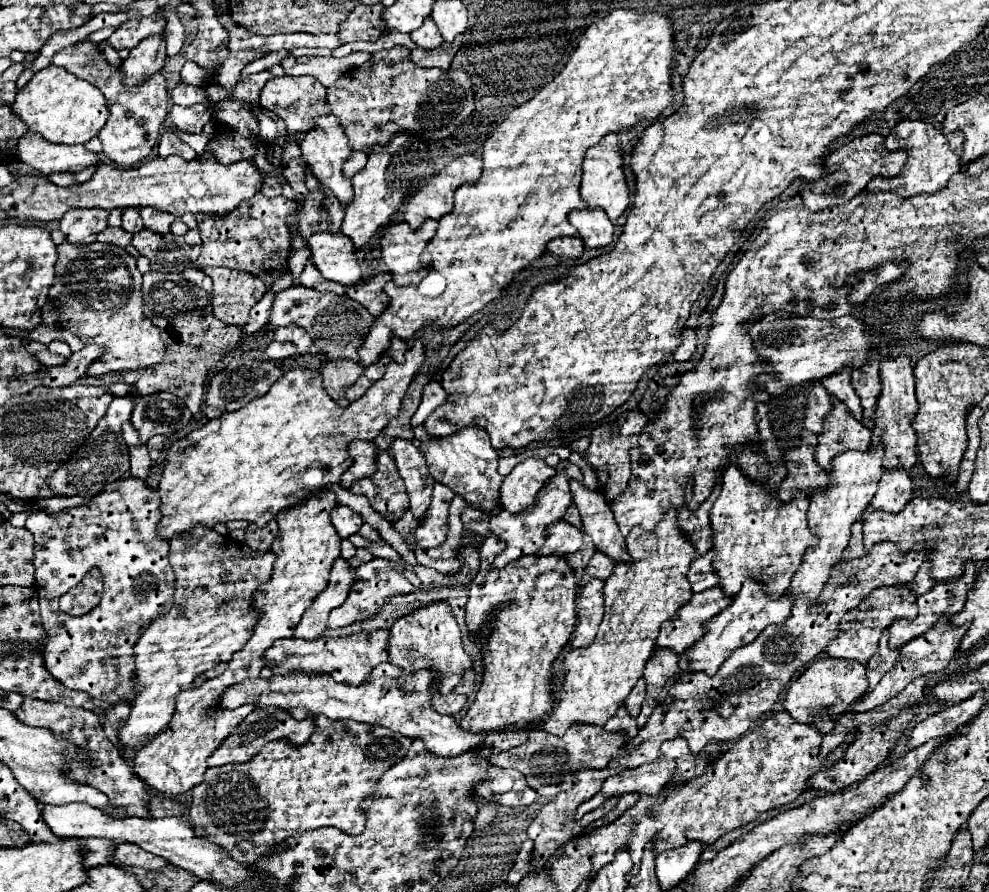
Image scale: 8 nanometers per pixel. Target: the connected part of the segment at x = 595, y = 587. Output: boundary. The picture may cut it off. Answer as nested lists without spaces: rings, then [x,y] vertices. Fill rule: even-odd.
[[[593,578],[585,588],[581,588],[577,624],[571,634],[571,648],[585,648],[595,640],[603,614],[605,614],[603,580]]]

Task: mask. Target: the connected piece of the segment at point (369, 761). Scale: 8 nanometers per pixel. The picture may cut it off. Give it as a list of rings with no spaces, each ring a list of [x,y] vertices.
[[[319,716],[315,730],[307,744],[293,748],[287,740],[267,744],[253,760],[243,764],[227,764],[221,768],[209,768],[205,780],[193,788],[193,802],[189,818],[199,838],[207,838],[213,844],[223,846],[235,860],[255,864],[259,858],[269,856],[277,844],[293,836],[295,832],[333,826],[345,834],[361,834],[365,828],[365,814],[361,800],[375,792],[379,776],[395,766],[411,748],[411,738],[399,736],[389,728],[373,724],[355,724],[355,720],[327,720]]]

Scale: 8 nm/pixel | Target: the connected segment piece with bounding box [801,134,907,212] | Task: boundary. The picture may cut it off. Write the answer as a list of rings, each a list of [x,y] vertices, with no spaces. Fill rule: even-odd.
[[[869,134],[869,136],[857,138],[849,144],[845,144],[843,148],[839,148],[837,152],[829,154],[827,160],[825,160],[825,168],[829,168],[831,172],[827,176],[811,182],[811,184],[805,184],[805,188],[801,192],[805,208],[811,210],[811,212],[821,212],[829,206],[841,204],[841,200],[851,200],[861,190],[865,190],[865,186],[875,176],[883,176],[883,178],[899,176],[899,172],[905,166],[907,154],[903,154],[903,152],[885,152],[883,140],[885,138],[881,134]]]

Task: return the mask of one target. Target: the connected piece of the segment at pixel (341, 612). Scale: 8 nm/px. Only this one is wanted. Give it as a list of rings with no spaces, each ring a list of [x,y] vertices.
[[[373,558],[369,564],[355,568],[355,574],[359,576],[359,580],[355,582],[355,588],[351,588],[351,596],[339,608],[331,610],[327,626],[329,628],[345,628],[345,626],[351,626],[355,622],[363,622],[367,618],[373,618],[377,612],[381,612],[383,604],[391,596],[415,592],[415,586],[403,576],[403,570],[405,570],[403,560],[391,562],[391,560],[385,560],[385,558]]]

